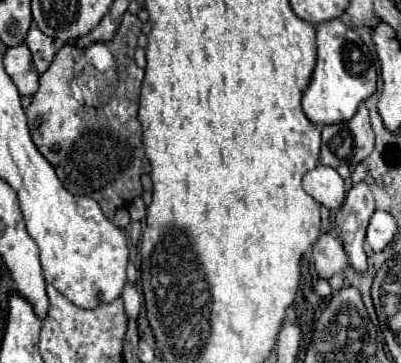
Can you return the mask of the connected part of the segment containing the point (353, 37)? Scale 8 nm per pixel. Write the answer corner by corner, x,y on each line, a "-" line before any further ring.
329,20
317,26
317,66
303,94
305,116
313,124
341,124
351,120
359,104
377,92
377,70
369,48
359,34
341,20

